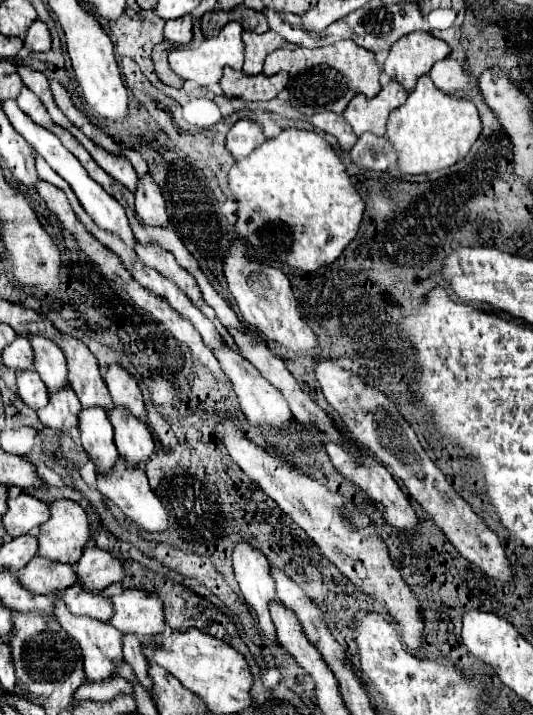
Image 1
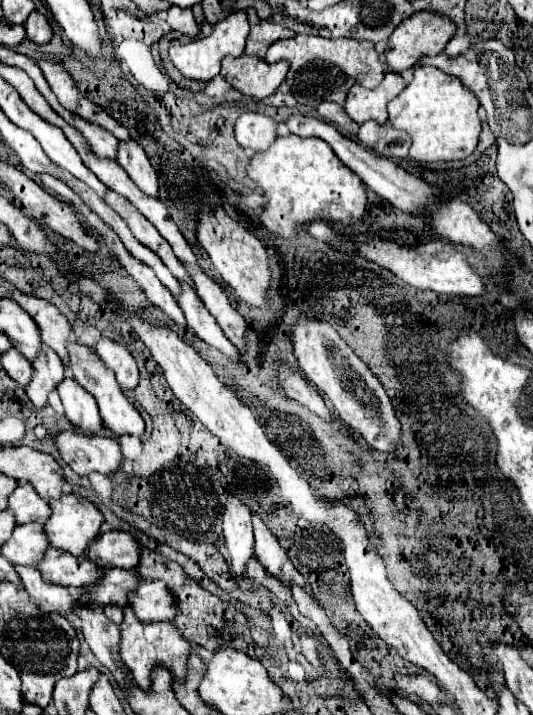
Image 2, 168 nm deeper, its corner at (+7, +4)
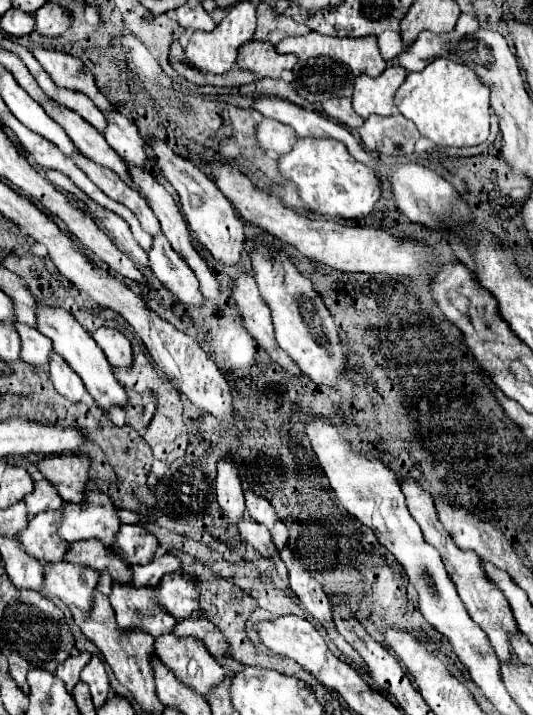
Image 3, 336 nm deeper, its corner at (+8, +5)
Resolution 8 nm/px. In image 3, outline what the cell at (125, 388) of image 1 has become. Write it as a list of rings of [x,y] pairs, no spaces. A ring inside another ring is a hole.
[[[98,328],[92,338],[96,340],[96,344],[104,350],[108,362],[114,368],[128,368],[134,362],[134,354],[130,348],[130,340],[112,328]]]

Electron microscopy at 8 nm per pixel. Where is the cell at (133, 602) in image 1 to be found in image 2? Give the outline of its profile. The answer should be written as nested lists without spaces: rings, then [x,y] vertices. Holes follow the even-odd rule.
[[[143,581],[139,589],[129,595],[129,607],[137,619],[145,623],[173,621],[177,615],[175,597],[163,581]]]

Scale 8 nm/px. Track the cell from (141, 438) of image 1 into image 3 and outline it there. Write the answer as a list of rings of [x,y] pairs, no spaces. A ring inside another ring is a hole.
[[[38,306],[38,330],[48,336],[54,342],[54,350],[66,360],[66,364],[82,378],[86,390],[90,392],[90,396],[94,398],[94,402],[108,412],[110,408],[118,406],[118,408],[126,408],[128,404],[128,396],[124,392],[124,388],[118,384],[118,380],[114,378],[112,366],[108,364],[104,352],[100,350],[100,346],[94,342],[94,338],[74,320],[74,316],[62,308],[50,308],[50,306]]]

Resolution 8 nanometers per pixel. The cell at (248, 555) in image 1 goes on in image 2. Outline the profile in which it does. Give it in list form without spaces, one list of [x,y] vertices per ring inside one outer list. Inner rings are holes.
[[[229,497],[225,503],[223,535],[229,549],[231,569],[237,575],[245,573],[245,565],[253,555],[253,527],[249,507],[237,497]]]

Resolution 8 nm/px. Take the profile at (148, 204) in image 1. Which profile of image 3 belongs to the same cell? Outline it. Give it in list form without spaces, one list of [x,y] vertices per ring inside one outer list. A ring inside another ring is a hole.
[[[120,112],[106,114],[108,128],[104,132],[106,142],[132,166],[146,170],[146,148],[138,128]]]

